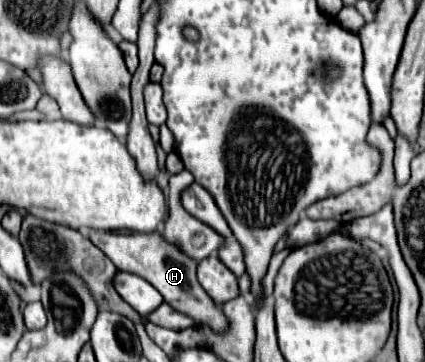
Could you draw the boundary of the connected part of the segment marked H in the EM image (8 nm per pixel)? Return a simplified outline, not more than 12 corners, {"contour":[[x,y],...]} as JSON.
{"contour":[[91,231],[117,269],[141,275],[171,303],[211,323],[227,319],[197,283],[197,263],[161,231]]}

